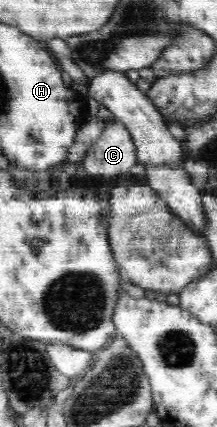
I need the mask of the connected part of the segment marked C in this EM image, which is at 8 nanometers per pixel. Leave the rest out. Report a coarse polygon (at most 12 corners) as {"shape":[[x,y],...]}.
{"shape":[[121,122],[108,125],[82,161],[94,179],[116,179],[138,166]]}

